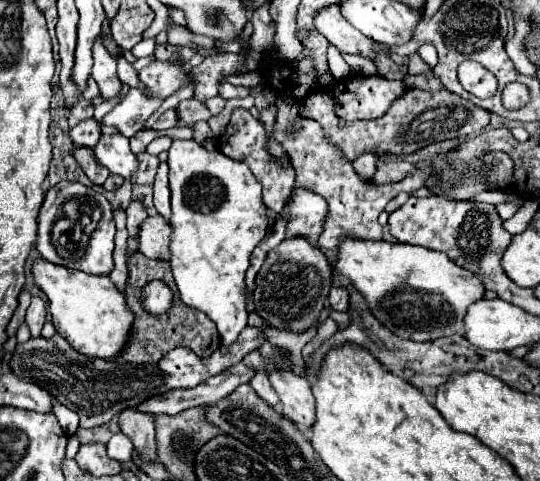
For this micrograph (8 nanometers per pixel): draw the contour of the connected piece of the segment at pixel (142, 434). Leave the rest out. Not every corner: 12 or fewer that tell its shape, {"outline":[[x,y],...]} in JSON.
{"outline":[[137,408],[119,416],[143,462],[157,460],[153,416]]}

